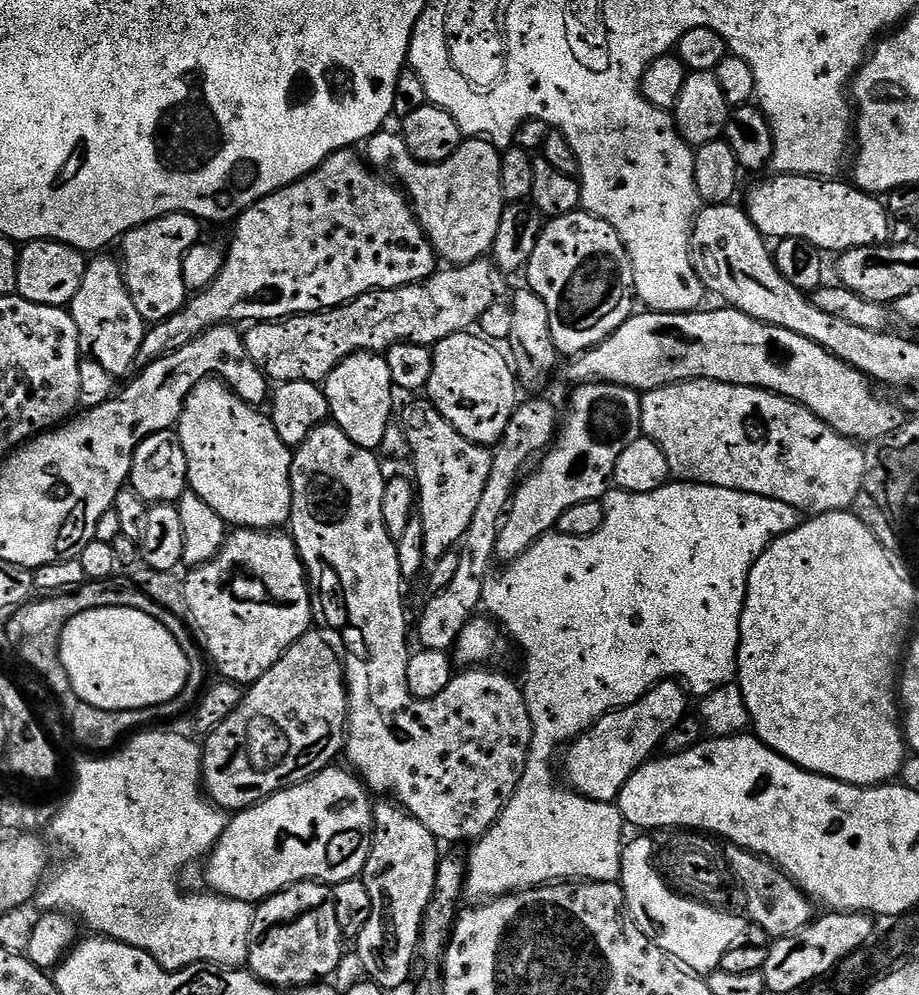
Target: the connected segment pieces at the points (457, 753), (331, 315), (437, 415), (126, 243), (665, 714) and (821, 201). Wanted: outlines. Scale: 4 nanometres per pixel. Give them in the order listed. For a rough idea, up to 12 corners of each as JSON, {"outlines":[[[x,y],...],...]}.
{"outlines":[[[377,453],[292,458],[290,535],[344,665],[346,757],[437,841],[475,842],[532,741],[519,683],[410,694]],[[488,258],[243,333],[269,381],[434,346],[501,299]],[[427,399],[398,420],[416,463],[424,558],[463,541],[492,452]],[[169,211],[118,244],[128,293],[146,322],[190,296],[184,258],[201,221]],[[661,680],[567,745],[563,783],[619,801],[689,715],[683,683]],[[776,174],[748,192],[764,237],[825,254],[889,239],[885,201],[840,178]]]}

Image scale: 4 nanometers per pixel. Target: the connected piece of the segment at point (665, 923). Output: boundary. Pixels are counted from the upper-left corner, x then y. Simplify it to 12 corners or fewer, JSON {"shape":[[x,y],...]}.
{"shape":[[647,835],[620,858],[628,912],[697,974],[719,969],[743,915],[672,891]]}

